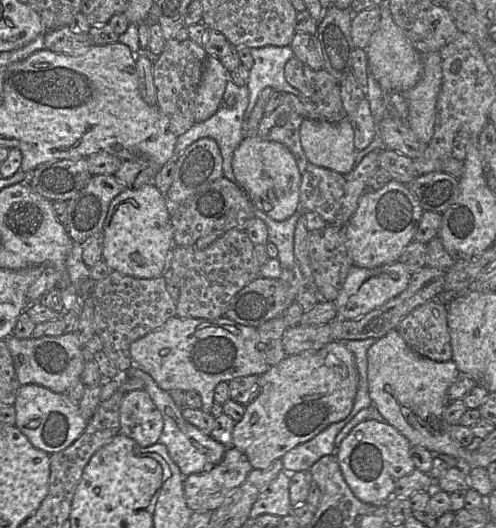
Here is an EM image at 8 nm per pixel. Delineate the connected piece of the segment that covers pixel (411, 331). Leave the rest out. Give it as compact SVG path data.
M439 299L430 300L403 318L396 329L415 352L438 362L452 359L447 305Z

